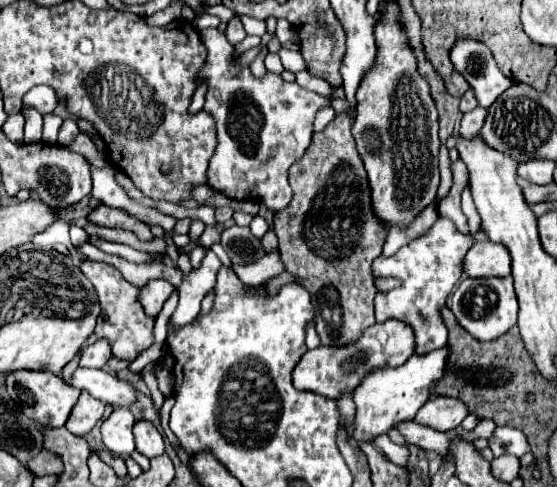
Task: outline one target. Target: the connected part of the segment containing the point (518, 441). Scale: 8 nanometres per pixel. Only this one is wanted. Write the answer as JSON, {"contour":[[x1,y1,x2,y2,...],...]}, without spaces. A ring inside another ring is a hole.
{"contour":[[497,427,493,437,489,439,489,449,493,451,495,457,501,457,505,453,521,457,529,451,527,437,515,429,515,427]]}

